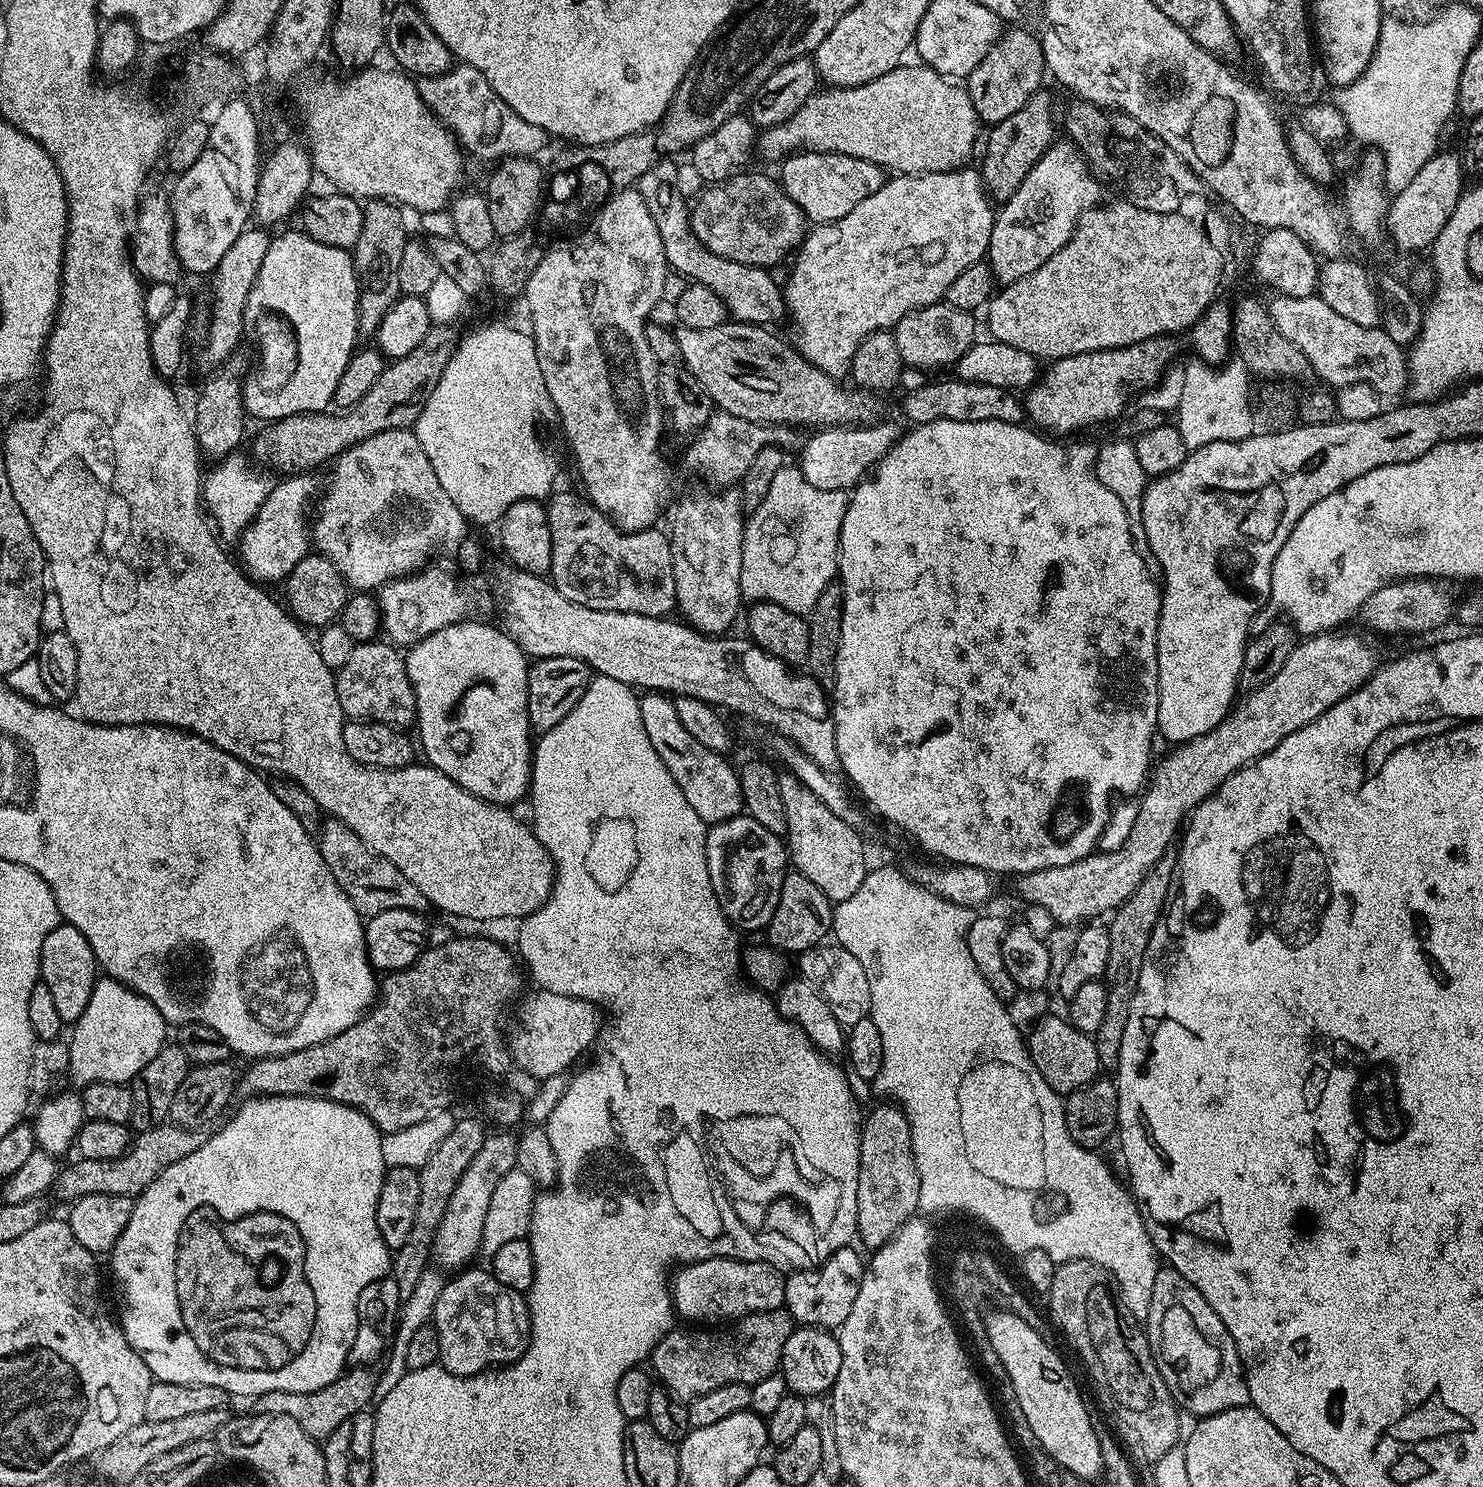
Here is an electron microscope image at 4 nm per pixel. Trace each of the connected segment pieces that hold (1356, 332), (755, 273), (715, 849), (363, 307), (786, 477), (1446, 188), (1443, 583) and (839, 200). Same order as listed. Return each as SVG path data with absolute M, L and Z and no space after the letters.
M1276 294L1271 298L1273 300L1269 299L1266 307L1268 313L1272 315L1274 326L1278 326L1278 330L1282 330L1282 334L1290 338L1290 342L1294 342L1294 346L1298 346L1302 354L1306 354L1313 373L1317 377L1320 375L1325 380L1323 382L1325 385L1338 389L1350 386L1354 382L1366 382L1384 398L1396 396L1407 389L1409 374L1405 349L1398 342L1394 342L1394 338L1390 338L1390 334L1386 334L1383 327L1358 326L1358 322L1350 322L1350 318L1342 318L1342 314L1330 310L1330 306L1326 306L1326 302L1322 302L1316 294L1310 296Z
M662 158L658 163L650 168L636 183L637 191L642 194L642 200L646 203L646 208L650 212L654 224L658 227L659 237L662 238L664 257L667 258L669 267L685 276L685 281L693 284L701 284L710 290L714 290L714 294L718 294L718 298L722 298L725 313L733 321L742 324L758 324L761 326L776 326L781 319L786 316L784 307L784 294L781 285L776 285L776 280L772 277L773 273L766 268L758 266L750 266L749 264L736 264L730 258L722 258L718 254L714 254L706 246L702 246L696 241L692 235L690 227L690 210L687 201L681 195L677 186L677 170L679 165L670 162L668 158Z
M747 814L708 828L706 866L710 874L710 886L718 898L722 915L737 929L767 929L774 906L778 906L778 894L782 890L789 864L785 841L770 834L766 826L754 822L754 818Z
M370 200L363 205L362 234L354 249L356 277L360 283L358 298L358 333L361 337L375 337L382 318L400 299L398 266L402 263L402 250L408 245L410 233L404 229L405 213L391 200Z
M796 466L778 470L778 474L774 474L774 482L770 482L770 490L766 490L766 498L751 509L744 525L741 597L748 602L777 604L791 612L811 612L814 602L818 602L818 594L837 579L836 557L840 555L840 531L847 509L848 496L843 491L818 490L818 486L810 486Z
M1437 151L1435 156L1414 174L1410 186L1395 193L1388 205L1386 236L1393 240L1404 254L1420 254L1420 251L1431 249L1432 243L1442 234L1442 226L1450 222L1450 214L1454 214L1454 206L1458 206L1462 193L1465 191L1466 173L1459 155L1452 152Z
M1400 578L1374 590L1374 594L1359 605L1358 616L1364 619L1366 627L1384 636L1420 636L1453 619L1458 595L1452 588L1455 588L1453 581L1443 578Z
M797 152L784 157L779 168L780 187L804 211L805 221L813 225L846 218L862 198L870 198L870 194L875 194L886 179L885 169L880 165L837 152Z

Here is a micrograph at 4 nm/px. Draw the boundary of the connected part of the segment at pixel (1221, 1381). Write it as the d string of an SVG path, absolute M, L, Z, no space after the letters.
M1161 1270L1154 1278L1154 1291L1150 1298L1150 1314L1146 1321L1148 1345L1152 1358L1166 1382L1173 1400L1183 1411L1191 1412L1197 1418L1213 1416L1222 1410L1243 1408L1249 1403L1248 1387L1244 1381L1244 1367L1240 1364L1240 1355L1234 1346L1234 1338L1230 1338L1230 1330L1214 1314L1214 1306L1198 1294L1182 1274L1171 1270Z

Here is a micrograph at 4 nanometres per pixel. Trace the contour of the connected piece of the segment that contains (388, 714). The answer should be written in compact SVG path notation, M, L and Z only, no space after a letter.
M357 643L346 666L335 673L338 702L348 720L370 720L373 724L411 729L416 722L416 699L406 674L404 656L396 653L399 651L391 643L378 643Z

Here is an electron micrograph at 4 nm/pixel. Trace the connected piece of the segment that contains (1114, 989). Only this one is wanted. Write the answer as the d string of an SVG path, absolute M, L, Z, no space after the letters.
M1169 847L1150 866L1146 878L1138 882L1138 890L1122 902L1122 906L1111 913L1106 927L1110 934L1110 959L1106 961L1106 970L1102 983L1106 990L1106 1015L1102 1017L1102 1026L1094 1034L1098 1062L1101 1069L1114 1070L1118 1066L1118 1058L1122 1050L1122 1034L1126 1034L1126 1018L1130 1018L1130 1006L1134 1002L1134 994L1138 990L1138 974L1142 974L1142 958L1146 958L1146 946L1150 946L1150 934L1154 934L1154 926L1164 912L1164 904L1168 901L1168 890L1172 885L1172 875L1176 872L1175 847Z

